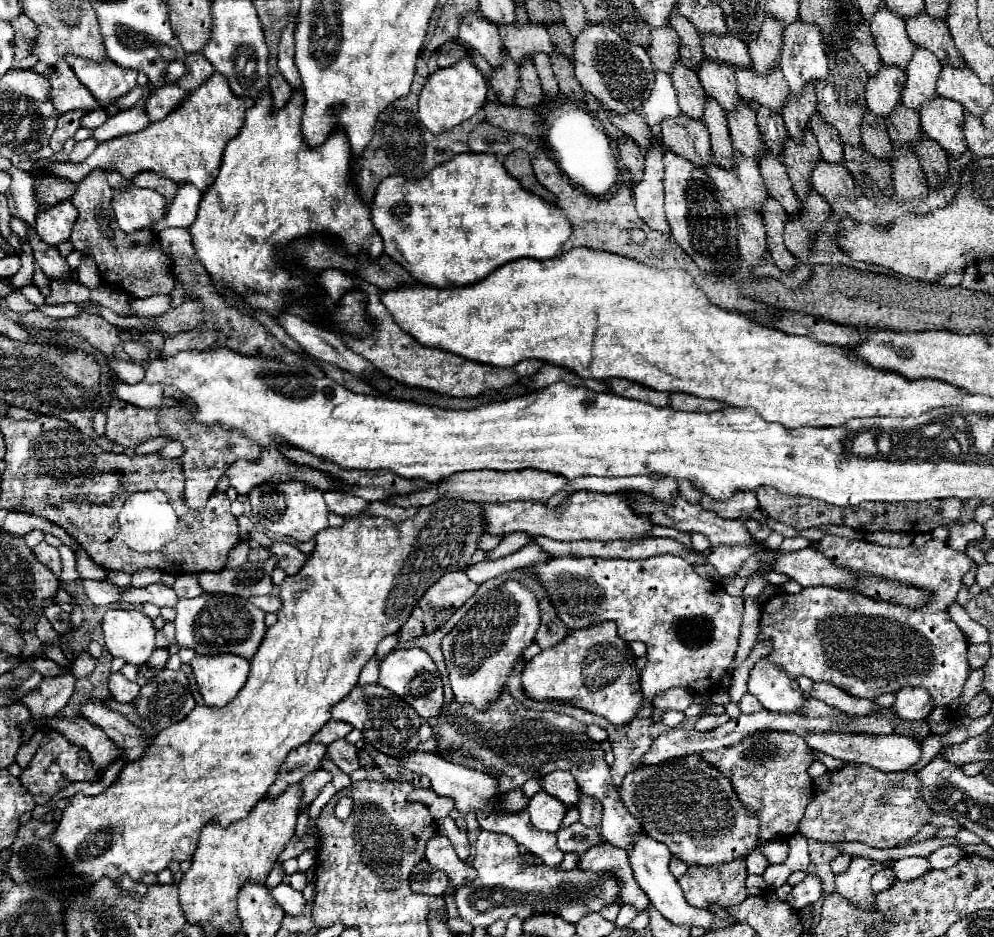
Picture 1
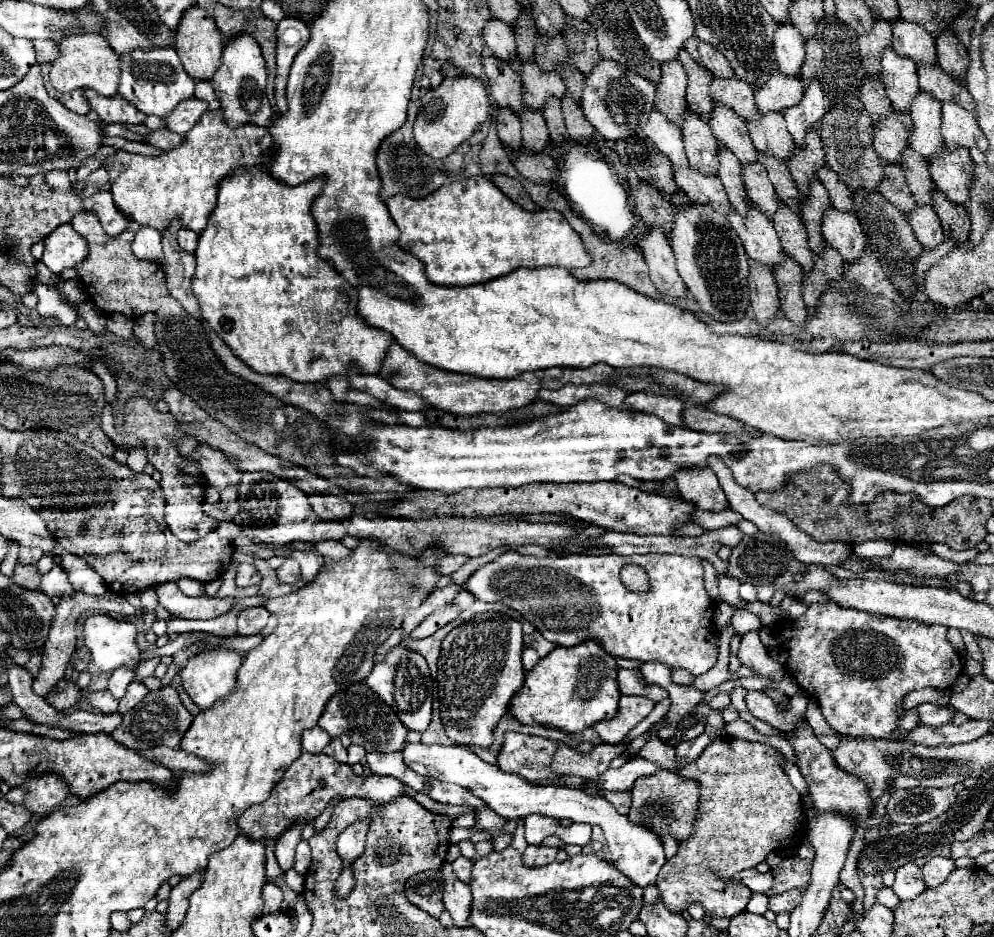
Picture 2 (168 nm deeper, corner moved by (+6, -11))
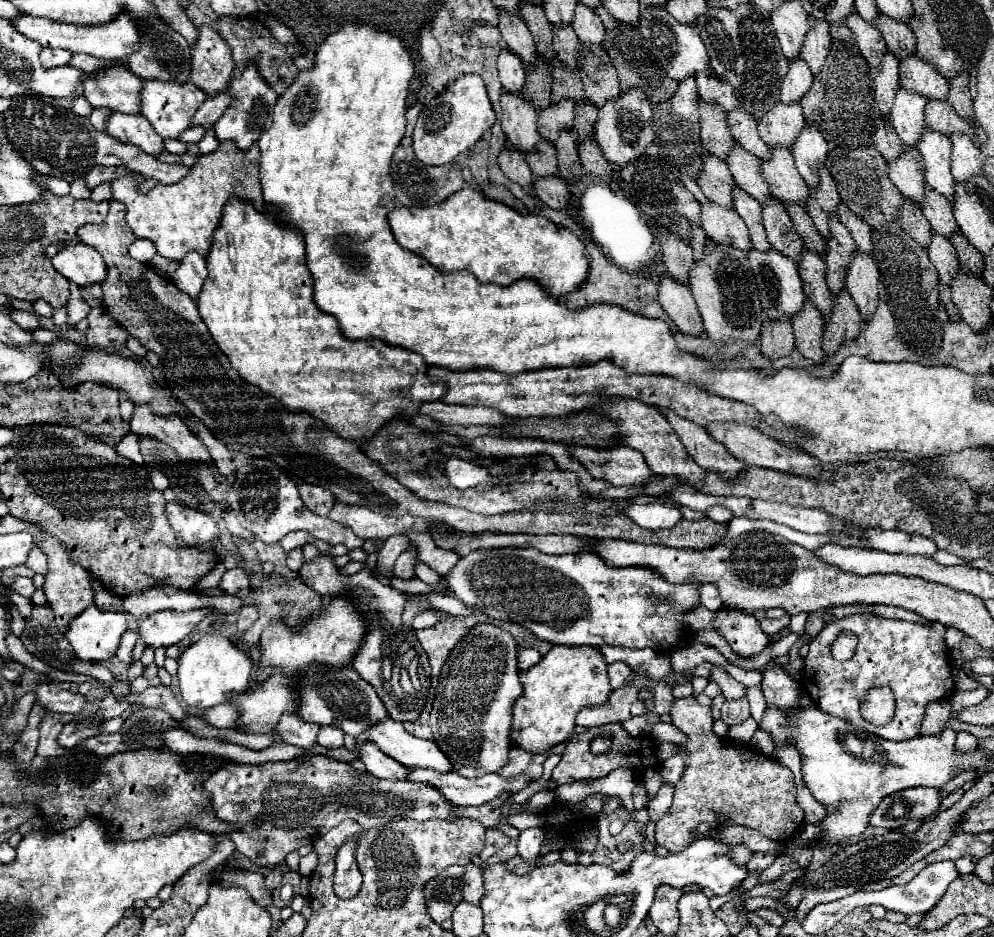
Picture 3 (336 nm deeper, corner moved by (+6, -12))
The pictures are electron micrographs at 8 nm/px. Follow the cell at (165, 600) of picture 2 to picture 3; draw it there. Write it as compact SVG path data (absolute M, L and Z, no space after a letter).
M164 609L148 615L140 623L140 637L150 647L168 647L182 641L196 623L200 623L206 617L212 617L214 609L190 609L190 611L174 611Z

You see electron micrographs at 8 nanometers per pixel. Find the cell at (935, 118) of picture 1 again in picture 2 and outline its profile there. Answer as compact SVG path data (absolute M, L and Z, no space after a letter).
M942 148L940 156L930 162L930 174L936 188L944 192L950 202L958 206L968 206L968 190L974 182L974 168L970 152L966 148Z

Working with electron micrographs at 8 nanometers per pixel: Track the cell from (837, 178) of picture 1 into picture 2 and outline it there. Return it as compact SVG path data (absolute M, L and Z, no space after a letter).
M828 206L826 210L822 234L824 240L840 252L846 264L856 262L866 250L866 240L856 216L840 212L834 206Z

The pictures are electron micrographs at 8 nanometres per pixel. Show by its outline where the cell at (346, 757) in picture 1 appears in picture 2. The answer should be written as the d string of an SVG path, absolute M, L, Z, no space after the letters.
M332 738L330 746L326 746L326 750L322 750L322 752L328 754L328 756L332 756L332 758L336 758L338 762L346 762L346 748L342 746L340 738Z

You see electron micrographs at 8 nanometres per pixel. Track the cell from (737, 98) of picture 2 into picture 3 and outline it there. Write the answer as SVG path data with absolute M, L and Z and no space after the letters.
M732 109L726 113L726 119L728 119L728 127L734 139L742 143L746 149L750 149L750 153L758 155L760 159L770 155L768 145L762 141L758 133L758 123L750 113L746 113L744 109Z

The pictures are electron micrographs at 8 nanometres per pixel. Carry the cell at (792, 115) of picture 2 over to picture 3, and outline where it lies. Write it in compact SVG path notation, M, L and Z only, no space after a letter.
M806 123L802 127L802 131L794 141L792 153L794 153L798 173L804 177L808 187L814 187L814 183L818 183L818 165L824 163L828 153L826 139L820 133L818 125Z

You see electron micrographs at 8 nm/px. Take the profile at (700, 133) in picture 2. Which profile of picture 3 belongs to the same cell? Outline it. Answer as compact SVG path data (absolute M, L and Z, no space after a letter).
M708 153L704 155L702 159L702 171L698 175L698 185L702 189L702 193L710 199L710 201L716 201L718 205L724 205L724 207L732 207L732 187L734 187L734 179L730 175L730 169L726 167L726 163Z

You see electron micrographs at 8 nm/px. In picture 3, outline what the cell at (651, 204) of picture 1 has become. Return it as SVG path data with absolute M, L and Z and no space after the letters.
M670 273L662 275L658 281L658 301L668 313L668 317L678 325L680 331L690 335L702 335L702 319L696 309L696 301L686 283L676 281Z

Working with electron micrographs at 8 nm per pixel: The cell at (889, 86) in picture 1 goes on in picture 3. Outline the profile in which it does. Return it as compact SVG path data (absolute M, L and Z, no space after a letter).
M904 145L902 153L888 161L888 177L900 189L902 195L910 197L912 201L924 199L924 169L922 157L918 147Z

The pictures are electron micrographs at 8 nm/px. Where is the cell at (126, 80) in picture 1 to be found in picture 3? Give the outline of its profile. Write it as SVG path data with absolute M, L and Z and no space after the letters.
M112 111L106 119L106 133L120 141L138 145L150 155L158 155L164 151L162 137L154 133L154 127L148 119L144 119L144 115L126 115L120 111Z

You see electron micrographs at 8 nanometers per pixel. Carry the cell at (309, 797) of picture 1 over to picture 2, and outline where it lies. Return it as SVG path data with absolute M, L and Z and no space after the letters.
M292 826L280 836L276 844L276 860L284 872L294 866L294 850L300 842L300 832L302 832L302 826Z

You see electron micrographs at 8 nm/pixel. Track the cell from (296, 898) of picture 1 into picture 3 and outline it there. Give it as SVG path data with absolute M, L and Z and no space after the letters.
M220 865L216 869L216 879L218 877L222 879L222 885L244 887L260 907L268 909L272 905L272 891L266 889L264 875L252 873L252 871L224 871L224 867Z

